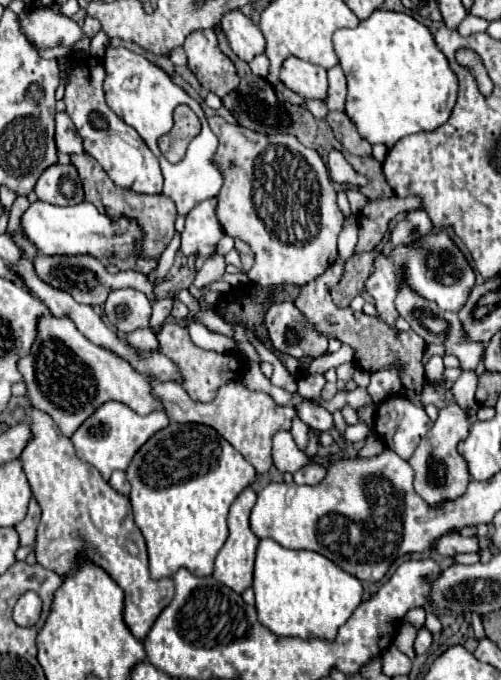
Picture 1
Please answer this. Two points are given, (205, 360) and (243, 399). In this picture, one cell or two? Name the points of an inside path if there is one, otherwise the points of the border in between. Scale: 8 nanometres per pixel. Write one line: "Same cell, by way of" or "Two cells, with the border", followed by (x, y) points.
Two cells, with the border (182, 384), (186, 393), (194, 401), (209, 403), (216, 398), (218, 389), (222, 385), (225, 385), (228, 381), (241, 380)

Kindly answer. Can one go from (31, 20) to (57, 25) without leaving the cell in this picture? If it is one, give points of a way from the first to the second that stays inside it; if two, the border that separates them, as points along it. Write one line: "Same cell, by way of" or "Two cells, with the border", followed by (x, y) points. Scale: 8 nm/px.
Same cell, by way of (44, 18)

